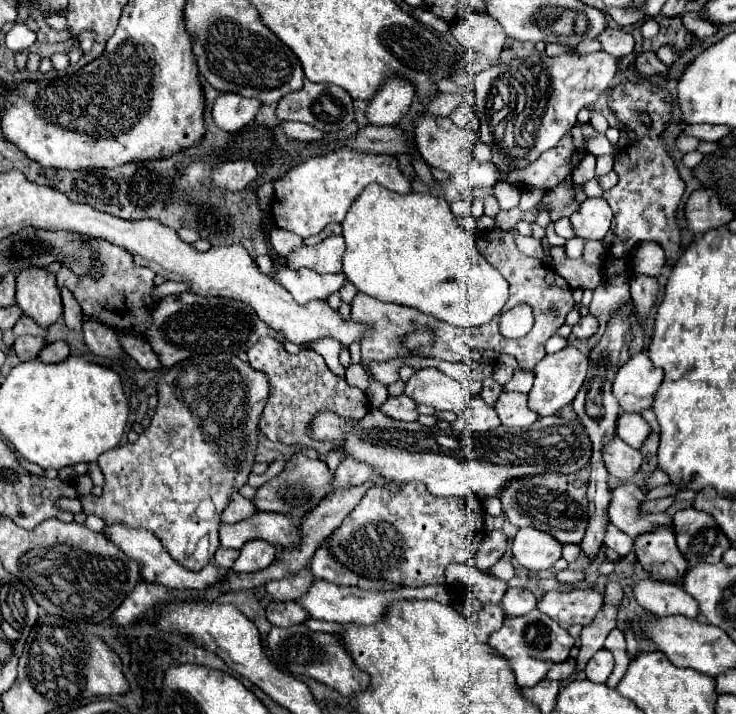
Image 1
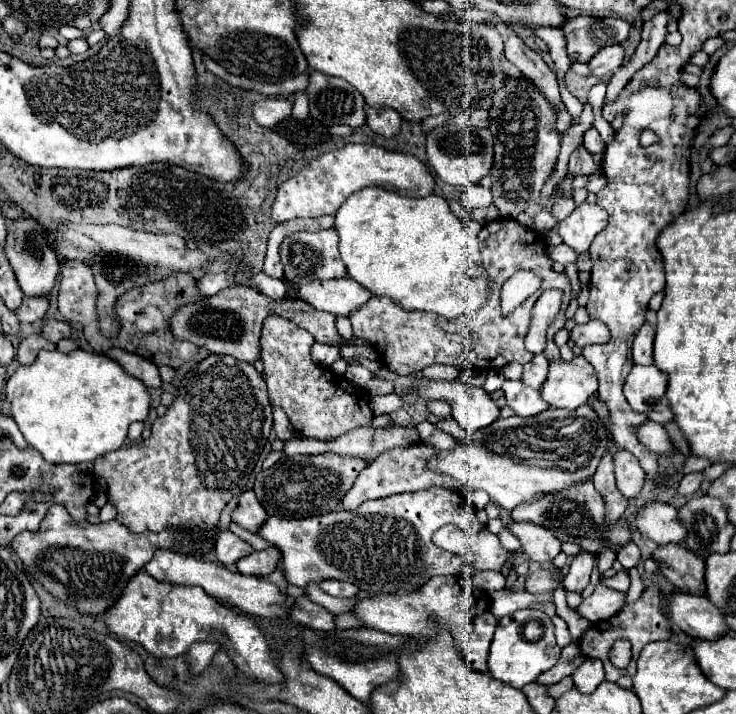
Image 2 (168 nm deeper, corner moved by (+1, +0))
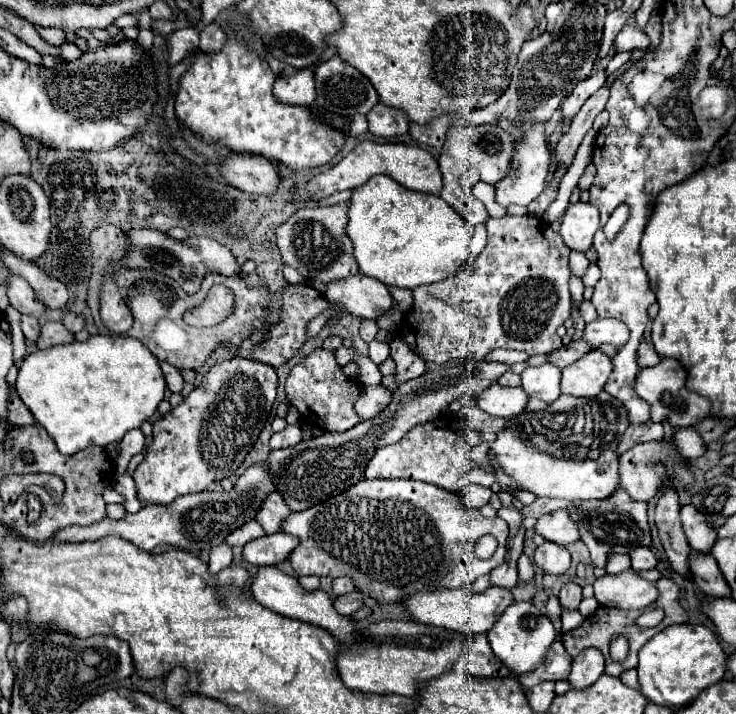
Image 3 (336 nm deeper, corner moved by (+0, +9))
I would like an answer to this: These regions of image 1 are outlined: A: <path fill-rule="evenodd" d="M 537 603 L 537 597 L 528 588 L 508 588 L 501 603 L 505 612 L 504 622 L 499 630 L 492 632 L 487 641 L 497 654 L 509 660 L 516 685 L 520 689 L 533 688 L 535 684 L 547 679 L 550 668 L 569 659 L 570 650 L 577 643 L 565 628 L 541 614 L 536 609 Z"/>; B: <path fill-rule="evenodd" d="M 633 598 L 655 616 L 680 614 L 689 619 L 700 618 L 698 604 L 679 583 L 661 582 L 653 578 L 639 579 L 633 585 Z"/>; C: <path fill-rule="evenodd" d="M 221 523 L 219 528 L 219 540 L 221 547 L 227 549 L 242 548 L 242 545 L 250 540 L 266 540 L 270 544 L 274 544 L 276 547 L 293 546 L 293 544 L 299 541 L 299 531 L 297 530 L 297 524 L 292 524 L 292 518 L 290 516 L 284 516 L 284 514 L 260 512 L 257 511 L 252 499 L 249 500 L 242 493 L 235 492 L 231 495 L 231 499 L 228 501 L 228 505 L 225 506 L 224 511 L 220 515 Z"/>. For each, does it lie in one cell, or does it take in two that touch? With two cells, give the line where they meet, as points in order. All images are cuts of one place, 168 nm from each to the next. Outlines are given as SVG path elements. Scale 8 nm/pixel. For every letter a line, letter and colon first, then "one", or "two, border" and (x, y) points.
A: two, border (535, 609), (531, 609), (522, 615), (505, 617)
B: one
C: two, border (257, 511), (245, 519), (233, 523), (221, 522)

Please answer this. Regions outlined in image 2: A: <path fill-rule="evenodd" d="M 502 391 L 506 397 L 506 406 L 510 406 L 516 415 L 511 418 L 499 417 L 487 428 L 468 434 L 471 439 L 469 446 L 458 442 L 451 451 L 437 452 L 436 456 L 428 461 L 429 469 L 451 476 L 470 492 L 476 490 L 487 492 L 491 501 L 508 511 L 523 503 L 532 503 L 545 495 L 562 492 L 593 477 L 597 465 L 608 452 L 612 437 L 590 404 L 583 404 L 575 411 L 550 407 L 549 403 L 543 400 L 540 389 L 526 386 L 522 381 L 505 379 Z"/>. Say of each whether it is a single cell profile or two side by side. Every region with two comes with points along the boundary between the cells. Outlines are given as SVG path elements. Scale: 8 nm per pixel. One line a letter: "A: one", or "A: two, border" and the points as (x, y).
A: two, border (549, 406), (536, 415), (515, 415)

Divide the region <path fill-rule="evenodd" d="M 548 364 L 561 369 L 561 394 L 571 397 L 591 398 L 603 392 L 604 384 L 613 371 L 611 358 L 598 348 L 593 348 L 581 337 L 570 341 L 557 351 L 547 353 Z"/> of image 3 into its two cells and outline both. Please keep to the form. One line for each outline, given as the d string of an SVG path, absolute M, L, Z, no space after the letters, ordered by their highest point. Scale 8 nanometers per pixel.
M578 337L578 339L570 341L567 345L558 348L557 351L547 353L545 356L548 358L548 364L563 369L568 364L572 364L576 360L581 359L582 356L587 355L590 350L593 350L593 347L589 343L584 342L581 337Z
M598 348L561 369L561 394L591 398L603 392L604 384L613 371L611 358Z

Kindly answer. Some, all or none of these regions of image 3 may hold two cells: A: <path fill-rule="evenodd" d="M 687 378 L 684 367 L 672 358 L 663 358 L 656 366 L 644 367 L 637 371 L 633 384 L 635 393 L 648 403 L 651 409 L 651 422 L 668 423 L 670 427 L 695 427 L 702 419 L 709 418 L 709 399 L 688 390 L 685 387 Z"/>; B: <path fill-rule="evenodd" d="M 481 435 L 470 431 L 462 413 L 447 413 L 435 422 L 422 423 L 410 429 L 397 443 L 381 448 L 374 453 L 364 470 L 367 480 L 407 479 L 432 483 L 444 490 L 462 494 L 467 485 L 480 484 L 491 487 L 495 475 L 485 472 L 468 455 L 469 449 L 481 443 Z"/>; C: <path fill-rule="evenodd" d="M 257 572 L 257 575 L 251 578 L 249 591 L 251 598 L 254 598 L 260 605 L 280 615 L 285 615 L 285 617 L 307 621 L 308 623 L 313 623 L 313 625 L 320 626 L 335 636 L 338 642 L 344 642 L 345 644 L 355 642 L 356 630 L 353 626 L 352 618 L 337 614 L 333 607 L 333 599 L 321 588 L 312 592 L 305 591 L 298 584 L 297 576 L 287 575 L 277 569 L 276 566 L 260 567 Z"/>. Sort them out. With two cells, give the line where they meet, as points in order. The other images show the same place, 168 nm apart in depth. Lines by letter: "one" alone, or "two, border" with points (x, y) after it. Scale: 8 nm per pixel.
A: one
B: one
C: one

